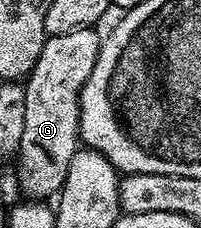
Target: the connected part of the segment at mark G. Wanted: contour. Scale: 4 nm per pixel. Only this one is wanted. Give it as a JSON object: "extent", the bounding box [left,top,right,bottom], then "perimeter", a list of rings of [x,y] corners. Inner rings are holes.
{"extent":[16,28,100,199],"perimeter":[[[88,28],[68,31],[68,35],[47,36],[36,67],[25,78],[24,133],[16,157],[22,160],[18,185],[27,198],[50,199],[62,192],[68,163],[72,163],[72,155],[80,147],[78,100],[88,75],[92,75],[92,67],[96,67],[100,37],[94,32]]]}

